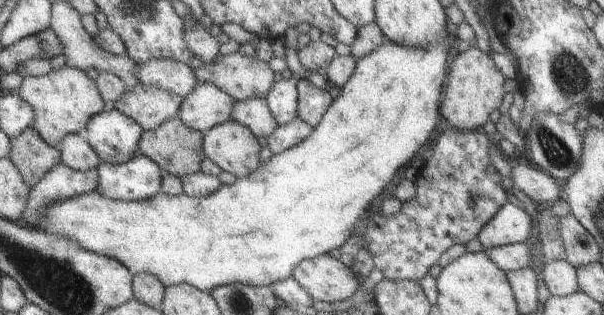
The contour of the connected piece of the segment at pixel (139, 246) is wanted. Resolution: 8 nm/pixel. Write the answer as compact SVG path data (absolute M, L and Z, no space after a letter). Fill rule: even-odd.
M440 37L435 41L430 41L428 45L418 45L410 47L392 41L382 41L376 49L372 49L370 53L366 53L364 57L356 60L356 64L350 78L340 87L340 93L329 103L328 109L322 115L318 124L312 129L312 133L308 135L302 142L294 145L290 149L276 155L272 155L270 159L262 162L259 167L252 173L236 178L230 185L222 185L204 197L186 197L184 193L174 196L164 195L158 192L148 200L140 201L114 201L100 197L100 193L92 191L84 193L84 195L70 197L66 201L56 201L56 205L50 205L44 211L44 217L36 223L36 228L42 229L47 233L58 233L70 237L72 241L76 241L76 245L80 245L86 251L98 253L105 257L112 257L116 261L120 261L128 272L134 276L138 273L146 273L156 277L162 286L170 286L173 284L184 283L192 288L202 292L208 292L220 285L227 284L245 284L248 286L269 286L274 281L282 281L286 277L290 277L292 269L302 260L308 260L318 255L328 254L328 251L336 247L340 247L348 237L351 237L354 225L364 219L368 205L378 199L378 195L382 195L383 191L394 179L396 171L413 161L422 149L422 145L426 147L426 139L430 137L430 133L434 131L436 123L438 123L438 107L441 100L441 94L445 87L447 71L450 67L448 51L450 49L450 41L446 37Z

